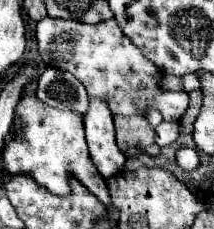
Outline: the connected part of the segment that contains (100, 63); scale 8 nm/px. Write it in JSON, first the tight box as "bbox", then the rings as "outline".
{"bbox":[37,16,189,120],"outline":[[[45,16],[37,22],[37,44],[39,44],[39,56],[45,66],[53,66],[65,72],[71,72],[85,88],[91,98],[105,100],[113,116],[143,116],[149,108],[157,108],[165,120],[179,120],[181,114],[189,106],[189,94],[187,92],[171,92],[161,88],[161,72],[149,62],[137,46],[119,30],[119,24],[111,18],[99,24],[85,24],[77,20],[61,20]]]}

